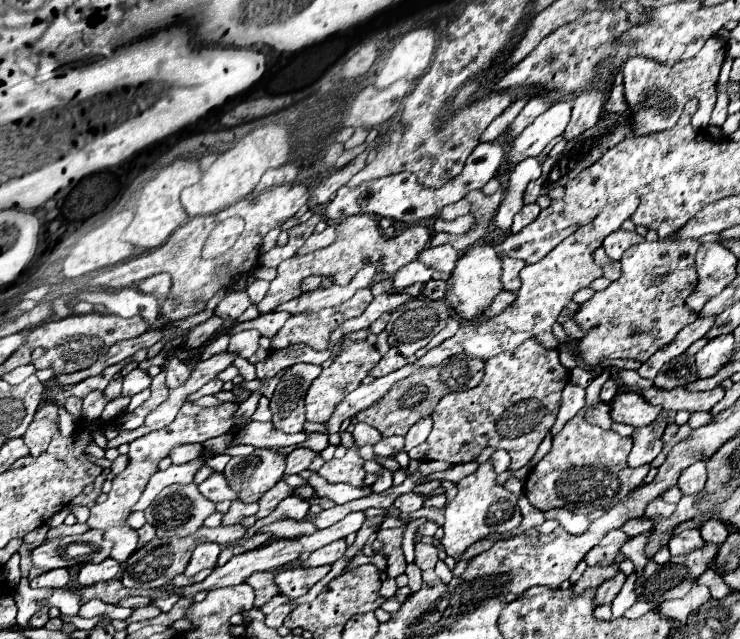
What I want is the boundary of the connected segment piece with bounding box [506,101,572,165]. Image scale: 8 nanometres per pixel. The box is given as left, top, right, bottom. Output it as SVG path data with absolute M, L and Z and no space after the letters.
M558 101L546 113L536 117L534 123L528 125L520 133L520 137L514 139L510 153L506 157L506 165L516 165L526 157L538 157L552 139L564 133L570 111L572 111L572 101Z

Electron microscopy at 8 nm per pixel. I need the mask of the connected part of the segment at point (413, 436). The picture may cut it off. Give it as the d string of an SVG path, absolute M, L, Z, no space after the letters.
M426 417L426 419L422 419L420 423L412 425L412 429L410 429L408 435L406 435L406 445L404 445L402 451L410 451L412 447L416 447L416 443L422 443L422 441L428 437L430 429L432 429L432 419L430 419L430 417Z

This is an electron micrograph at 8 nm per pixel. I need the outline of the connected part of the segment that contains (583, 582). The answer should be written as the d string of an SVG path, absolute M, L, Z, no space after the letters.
M612 563L612 565L608 565L608 567L600 567L600 569L588 567L588 569L584 571L584 575L572 585L572 595L578 597L578 595L582 595L582 593L588 591L588 589L600 587L604 581L608 581L610 577L614 577L616 571L618 571L616 563Z

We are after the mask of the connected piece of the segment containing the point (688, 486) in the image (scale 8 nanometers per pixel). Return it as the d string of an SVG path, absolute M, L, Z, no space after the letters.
M698 461L682 473L682 477L678 481L678 487L684 495L696 495L704 489L704 483L706 483L706 463Z

